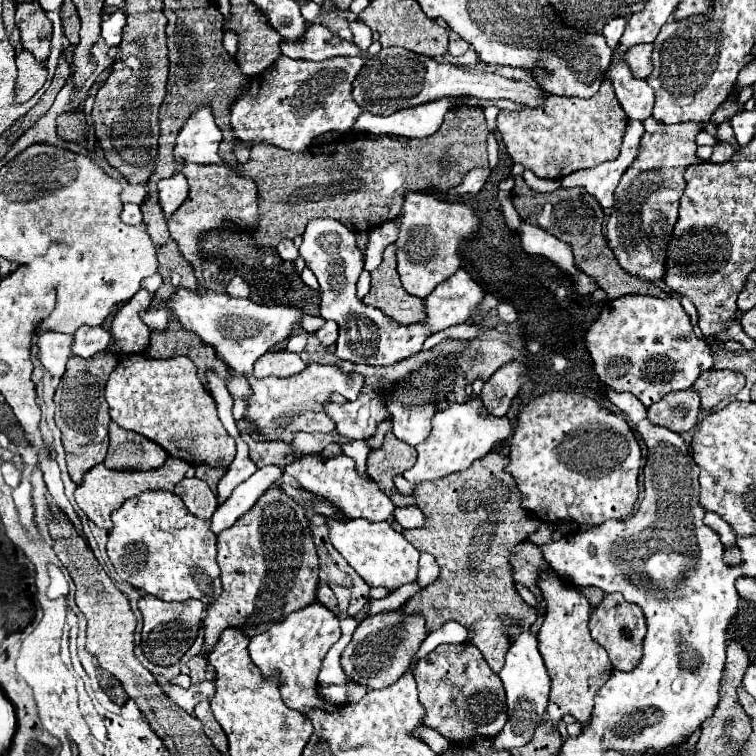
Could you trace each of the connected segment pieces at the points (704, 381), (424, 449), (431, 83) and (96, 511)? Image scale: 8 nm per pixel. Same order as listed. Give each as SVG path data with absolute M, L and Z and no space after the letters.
M711 369L711 371L703 371L703 375L699 375L693 389L701 397L701 407L709 411L725 397L737 395L743 389L743 385L745 385L745 377L741 373L727 371L727 369L725 371Z
M479 397L469 399L467 403L451 403L447 409L441 409L433 417L433 431L431 435L419 443L415 449L419 453L417 463L405 471L405 479L413 485L423 481L433 481L447 477L455 471L467 469L475 459L481 459L487 455L497 441L503 441L511 433L511 425L507 417L491 417L487 413L479 413L481 403Z
M389 47L381 49L379 55L367 57L363 69L355 77L353 91L351 91L355 103L369 111L379 115L393 115L395 111L431 103L443 97L475 97L475 99L511 99L525 107L541 107L545 93L539 85L531 85L527 81L515 81L505 79L499 73L491 71L463 71L451 63L439 63L431 57L415 55L401 47Z
M169 457L159 469L153 469L153 471L131 471L131 473L123 473L123 471L113 471L113 469L107 469L105 465L97 465L93 467L83 483L77 487L75 491L75 501L77 505L83 509L83 513L89 517L89 521L93 521L97 527L105 529L105 531L111 531L113 523L111 523L111 513L115 509L119 509L127 499L131 497L137 497L139 493L143 491L151 491L151 489L161 489L161 491L173 491L173 487L185 477L187 469L191 465L185 463L183 459L175 459L175 457Z

